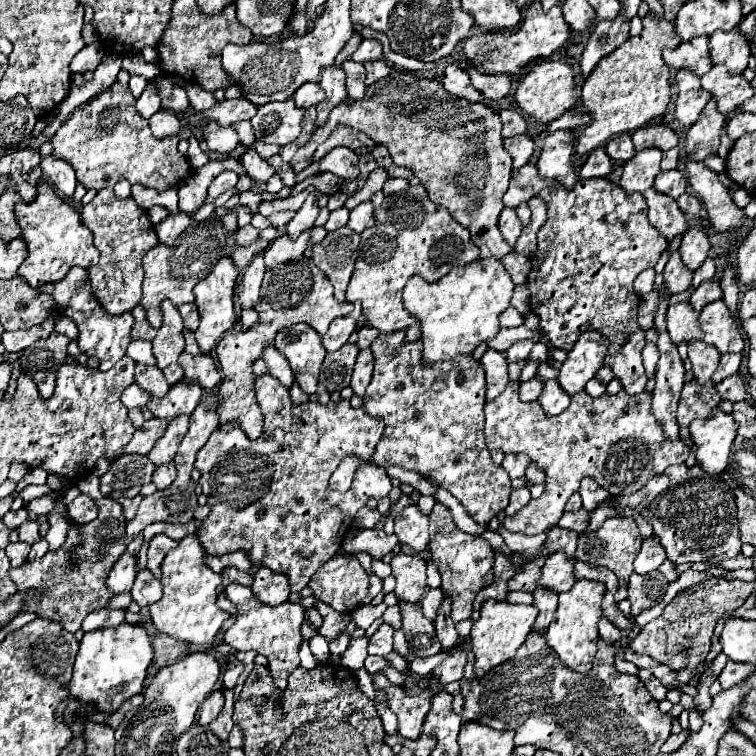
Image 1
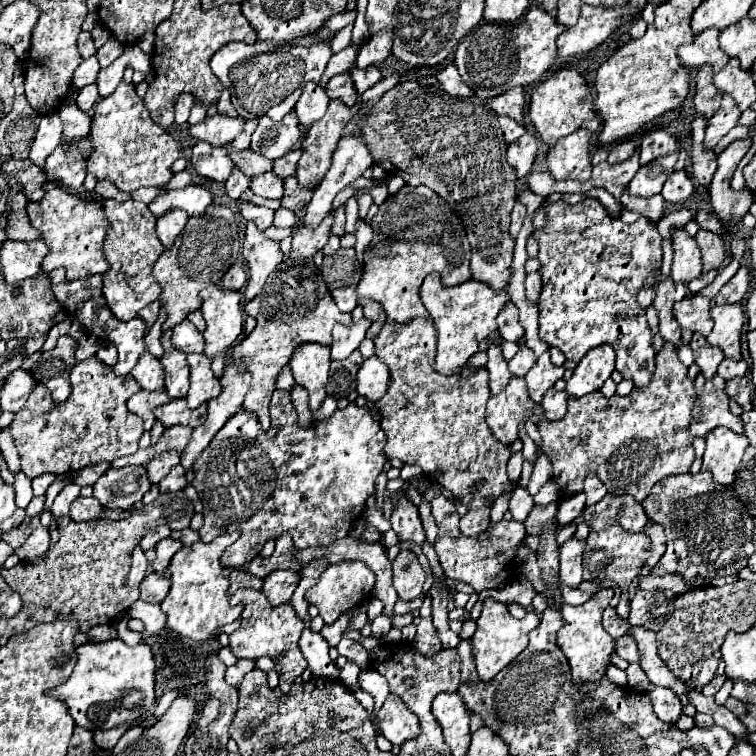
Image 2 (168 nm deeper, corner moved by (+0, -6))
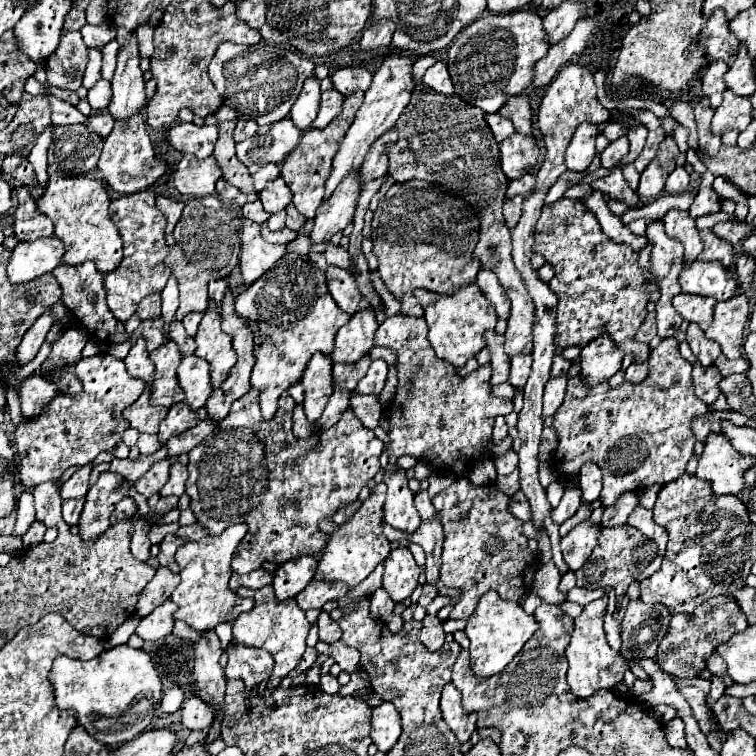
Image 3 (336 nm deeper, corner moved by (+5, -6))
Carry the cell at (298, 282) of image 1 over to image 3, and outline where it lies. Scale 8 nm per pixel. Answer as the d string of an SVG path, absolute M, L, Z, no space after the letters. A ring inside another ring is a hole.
M286 253L256 283L242 291L236 299L236 311L242 319L254 321L260 331L260 345L254 349L256 365L250 383L260 391L260 407L264 421L270 421L278 409L278 397L296 381L300 381L310 357L320 351L330 355L334 335L350 321L328 293L324 271L314 267L306 255Z

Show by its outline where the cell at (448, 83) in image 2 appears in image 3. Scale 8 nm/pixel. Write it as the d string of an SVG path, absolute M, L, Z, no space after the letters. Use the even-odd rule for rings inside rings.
M442 61L434 63L434 65L424 73L422 81L424 81L428 87L432 87L434 91L438 91L438 93L444 93L444 95L452 95L452 93L454 93L454 85L452 85L452 79L450 79L450 75L448 75L448 67L446 67L446 63L442 63Z

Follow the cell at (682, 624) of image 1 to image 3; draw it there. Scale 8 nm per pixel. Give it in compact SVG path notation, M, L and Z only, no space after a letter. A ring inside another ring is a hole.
M716 597L698 605L692 615L672 615L668 631L658 645L656 661L672 677L700 677L700 673L706 669L706 659L714 653L714 649L730 639L734 633L744 631L746 627L746 615L742 615L738 603L734 599Z

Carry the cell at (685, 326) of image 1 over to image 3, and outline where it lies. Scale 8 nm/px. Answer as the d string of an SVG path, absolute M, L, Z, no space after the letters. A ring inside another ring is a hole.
M680 293L672 299L672 305L682 315L682 319L690 323L698 323L702 329L706 329L712 323L712 311L714 311L716 301L702 295Z

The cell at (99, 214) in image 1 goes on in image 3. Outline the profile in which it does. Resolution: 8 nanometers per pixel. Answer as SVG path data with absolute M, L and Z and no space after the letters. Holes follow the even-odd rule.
M140 191L118 197L110 203L110 217L114 225L120 229L123 240L123 257L120 265L106 275L104 289L108 307L118 321L128 321L136 313L136 307L144 297L162 293L170 277L170 269L164 265L164 257L170 251L170 247L164 241L166 219L156 209L154 199L156 199L154 191Z

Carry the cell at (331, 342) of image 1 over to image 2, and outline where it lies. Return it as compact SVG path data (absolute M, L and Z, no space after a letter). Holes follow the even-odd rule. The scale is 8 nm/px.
M361 319L351 327L335 327L333 329L333 345L331 345L331 359L347 359L365 339L367 329L371 327L371 319Z

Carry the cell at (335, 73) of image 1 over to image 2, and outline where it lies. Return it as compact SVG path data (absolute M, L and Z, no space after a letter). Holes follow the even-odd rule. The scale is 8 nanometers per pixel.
M329 103L327 113L315 121L301 141L301 159L295 177L301 189L315 189L323 181L331 165L331 153L343 135L343 127L357 113L357 107L343 107L343 103Z

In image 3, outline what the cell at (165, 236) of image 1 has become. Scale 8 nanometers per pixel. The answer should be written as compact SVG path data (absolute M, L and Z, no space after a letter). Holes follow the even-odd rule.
M158 195L158 197L156 197L156 207L158 207L158 211L162 211L162 215L164 215L166 221L168 221L168 225L166 225L166 241L168 241L168 245L172 245L172 243L174 243L172 231L174 231L178 219L180 219L180 215L182 215L184 203L178 201L178 199L170 199L170 197Z

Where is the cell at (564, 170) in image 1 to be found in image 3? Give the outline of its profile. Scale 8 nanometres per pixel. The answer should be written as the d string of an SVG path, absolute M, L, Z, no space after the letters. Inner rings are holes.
M582 123L576 127L570 147L566 149L566 157L564 157L566 169L580 171L580 173L588 169L588 165L592 163L596 155L596 149L594 149L596 135L598 135L598 127L592 123Z

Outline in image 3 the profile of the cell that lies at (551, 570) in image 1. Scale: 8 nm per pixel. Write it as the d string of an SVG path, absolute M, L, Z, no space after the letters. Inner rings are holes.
M584 521L576 525L566 537L562 537L560 547L570 571L578 571L584 565L584 561L590 557L592 549L598 543L598 531L600 525L590 525Z

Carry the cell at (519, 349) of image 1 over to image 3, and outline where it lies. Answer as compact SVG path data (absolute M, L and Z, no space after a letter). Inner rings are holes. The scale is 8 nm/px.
M516 355L510 359L510 383L514 387L522 387L526 385L526 379L530 375L530 367L532 367L532 359L530 355Z

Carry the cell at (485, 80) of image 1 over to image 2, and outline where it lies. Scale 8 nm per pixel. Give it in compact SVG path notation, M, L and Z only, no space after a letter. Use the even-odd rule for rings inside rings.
M513 87L511 91L507 91L495 99L489 99L489 105L497 115L509 115L511 119L515 119L517 123L523 125L523 107L525 107L523 87Z

